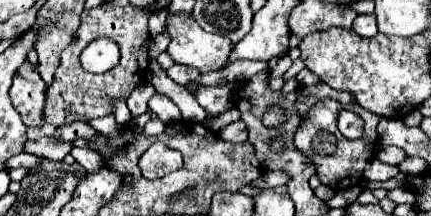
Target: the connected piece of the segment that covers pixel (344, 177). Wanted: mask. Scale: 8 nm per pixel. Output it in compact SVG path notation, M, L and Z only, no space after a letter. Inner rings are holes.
M331 98L319 100L311 112L307 112L307 116L301 120L299 130L295 134L295 146L305 152L305 156L309 160L315 162L317 168L317 176L321 180L321 184L329 186L331 190L343 190L343 188L351 188L363 182L363 168L367 164L367 160L375 154L375 148L379 144L379 134L377 134L377 124L379 124L379 116L367 112L364 108L353 108L353 104L345 106L339 104ZM341 110L353 111L362 118L364 122L364 132L361 138L357 140L347 140L345 136L341 136L341 132L337 130L337 116Z

